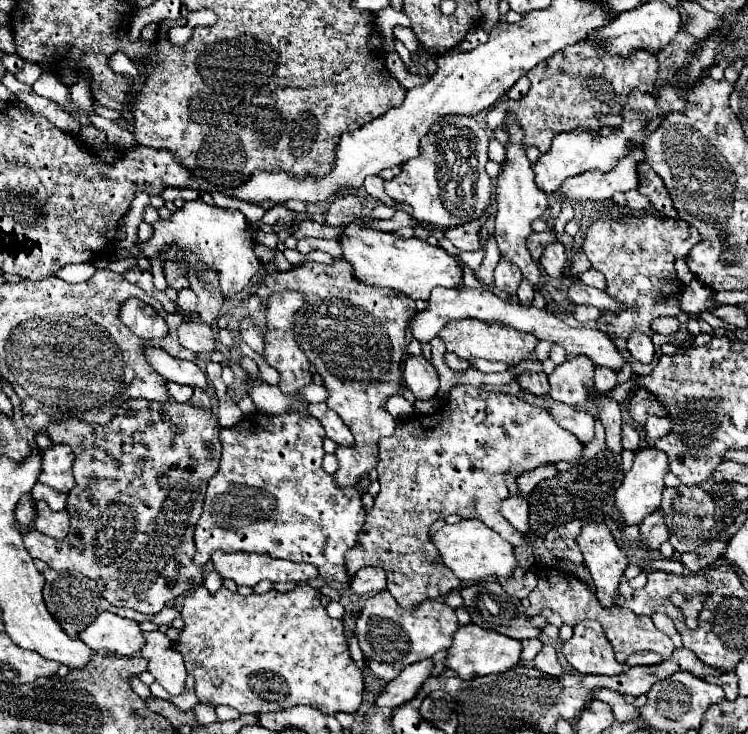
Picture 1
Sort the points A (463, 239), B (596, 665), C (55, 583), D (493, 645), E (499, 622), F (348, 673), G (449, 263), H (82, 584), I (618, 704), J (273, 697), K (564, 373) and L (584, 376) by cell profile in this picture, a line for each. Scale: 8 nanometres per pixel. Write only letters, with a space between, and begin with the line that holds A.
A
B
C H
D
E
F J
G
I
K L

